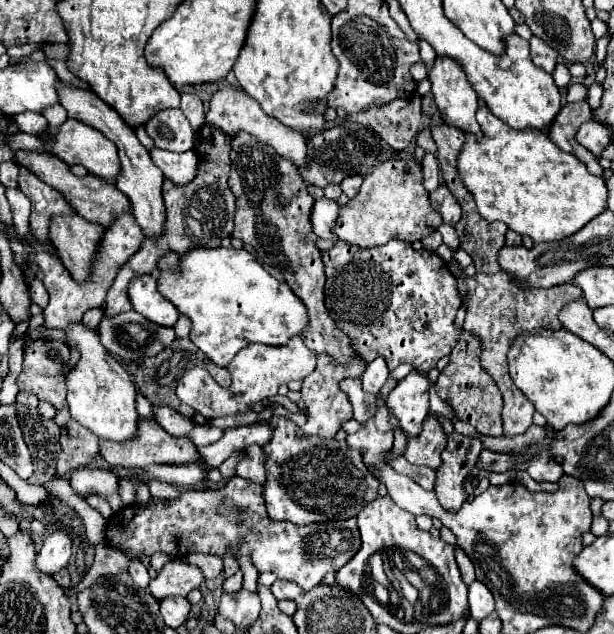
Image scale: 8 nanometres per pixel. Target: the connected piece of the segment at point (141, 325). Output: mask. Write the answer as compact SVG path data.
M126 311L116 317L102 317L100 325L100 343L112 353L126 361L140 357L158 355L164 345L170 345L176 339L174 329L152 325L136 311Z

